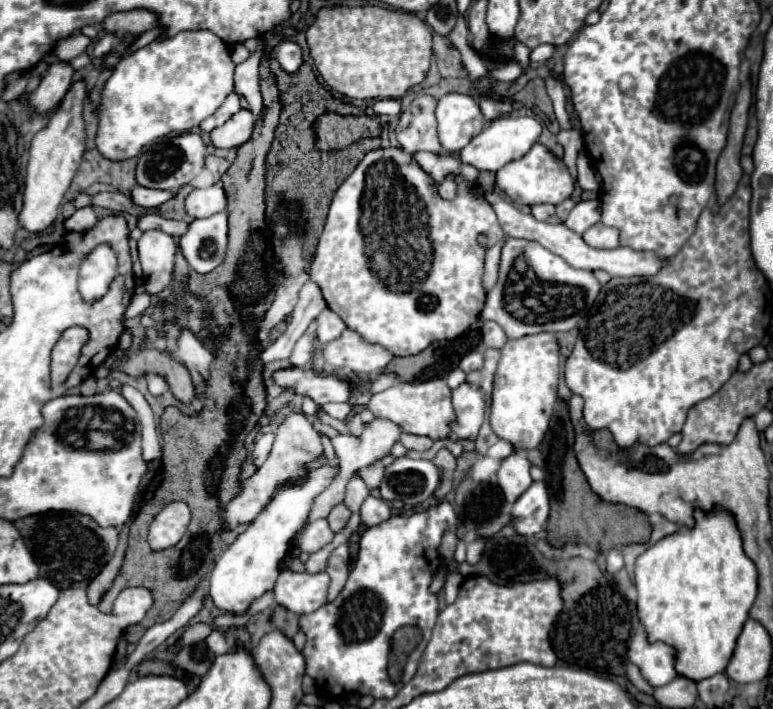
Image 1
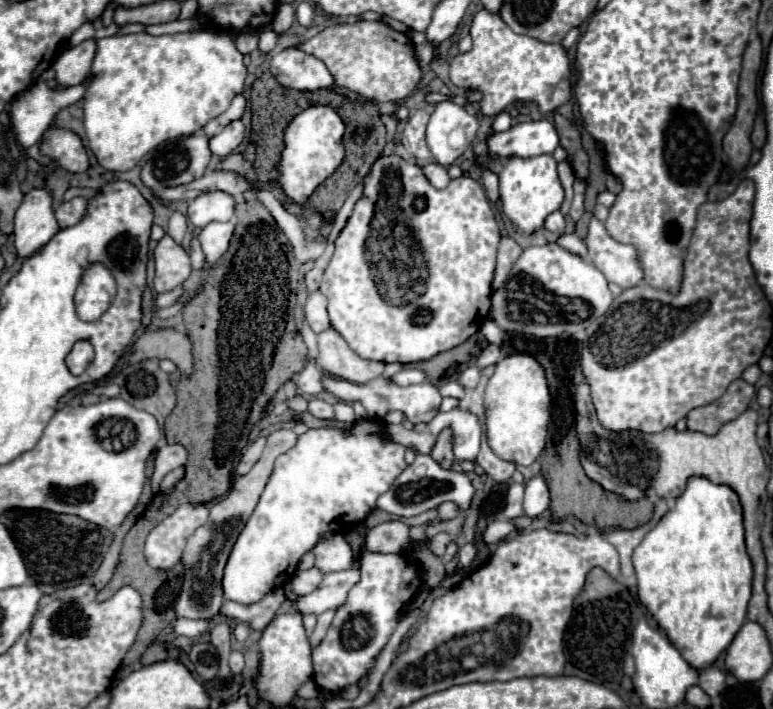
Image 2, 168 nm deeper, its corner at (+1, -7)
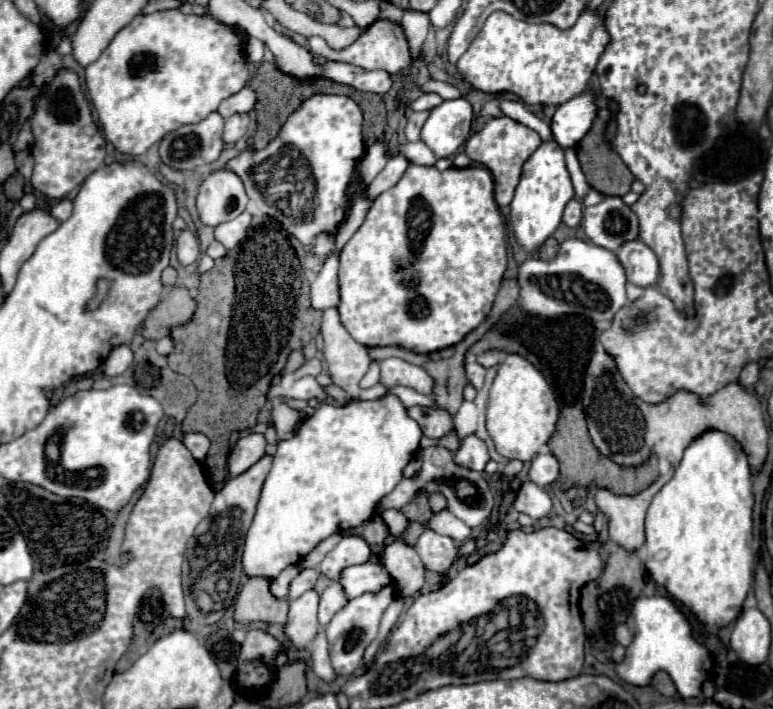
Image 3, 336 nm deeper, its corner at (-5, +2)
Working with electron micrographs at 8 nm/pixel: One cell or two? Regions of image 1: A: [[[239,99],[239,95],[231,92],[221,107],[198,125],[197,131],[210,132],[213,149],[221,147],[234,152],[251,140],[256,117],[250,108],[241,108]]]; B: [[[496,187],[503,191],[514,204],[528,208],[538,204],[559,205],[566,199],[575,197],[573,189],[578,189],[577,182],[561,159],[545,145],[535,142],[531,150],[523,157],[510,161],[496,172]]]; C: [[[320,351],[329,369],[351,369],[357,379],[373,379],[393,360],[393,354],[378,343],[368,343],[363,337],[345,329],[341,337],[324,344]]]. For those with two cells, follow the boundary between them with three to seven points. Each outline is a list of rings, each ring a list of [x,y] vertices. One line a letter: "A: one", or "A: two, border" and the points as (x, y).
A: two, border (241, 109), (225, 122), (209, 131)
B: one
C: one

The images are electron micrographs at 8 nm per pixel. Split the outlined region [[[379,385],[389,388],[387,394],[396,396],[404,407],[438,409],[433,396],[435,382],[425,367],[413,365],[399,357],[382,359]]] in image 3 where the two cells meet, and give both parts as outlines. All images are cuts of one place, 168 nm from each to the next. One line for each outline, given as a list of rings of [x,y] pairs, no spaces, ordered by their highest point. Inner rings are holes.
[[[389,357],[381,360],[379,368],[381,386],[387,388],[403,386],[414,389],[422,395],[434,394],[435,382],[425,367],[413,365],[399,357]]]
[[[394,386],[394,388],[389,388],[387,394],[396,396],[406,408],[414,406],[429,407],[430,409],[439,408],[435,396],[422,395],[422,393],[408,387]]]

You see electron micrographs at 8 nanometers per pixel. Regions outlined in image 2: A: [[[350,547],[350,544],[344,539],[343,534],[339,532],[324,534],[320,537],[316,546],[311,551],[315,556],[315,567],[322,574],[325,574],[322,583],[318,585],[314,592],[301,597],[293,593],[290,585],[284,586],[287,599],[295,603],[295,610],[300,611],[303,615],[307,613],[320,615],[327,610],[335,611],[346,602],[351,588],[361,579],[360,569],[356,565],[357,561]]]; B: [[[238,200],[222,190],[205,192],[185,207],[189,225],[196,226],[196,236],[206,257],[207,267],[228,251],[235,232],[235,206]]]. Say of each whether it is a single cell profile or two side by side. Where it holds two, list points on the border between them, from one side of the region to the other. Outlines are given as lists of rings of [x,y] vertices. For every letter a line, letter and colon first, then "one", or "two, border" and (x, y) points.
A: two, border (356, 565), (347, 569), (329, 571), (325, 575)
B: two, border (233, 221), (210, 221), (204, 227), (197, 230)

